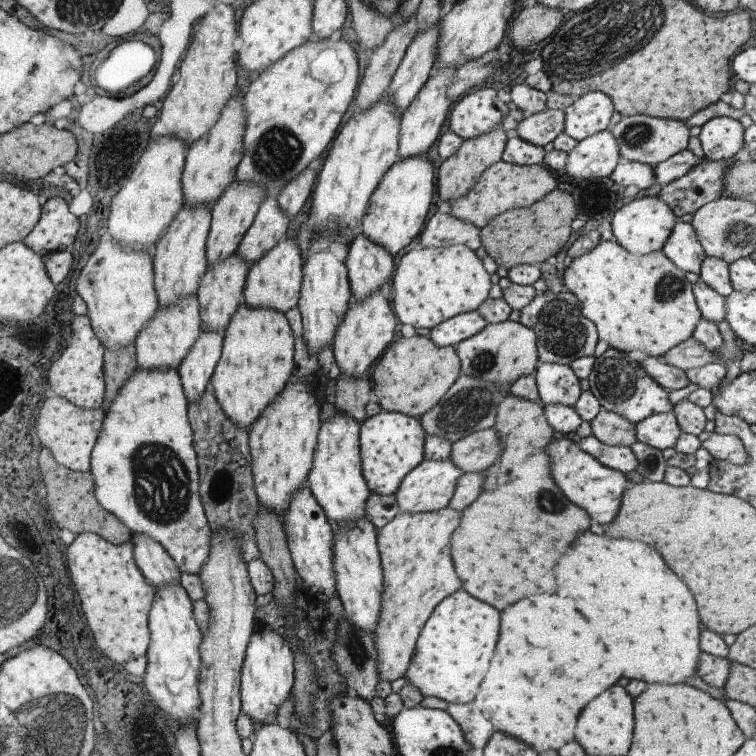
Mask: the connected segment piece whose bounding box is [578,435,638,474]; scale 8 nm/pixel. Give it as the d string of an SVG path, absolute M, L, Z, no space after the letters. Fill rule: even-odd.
M594 435L581 438L578 446L599 460L604 466L628 474L638 468L638 460L631 449L625 446L610 446L604 444Z

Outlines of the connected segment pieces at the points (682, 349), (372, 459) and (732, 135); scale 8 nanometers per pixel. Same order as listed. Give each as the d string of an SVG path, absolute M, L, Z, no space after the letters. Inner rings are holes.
M693 337L672 348L664 355L664 358L668 364L684 371L690 370L690 368L702 368L706 364L714 363L712 350L706 350Z
M382 410L374 416L367 417L361 423L362 432L359 434L360 454L363 457L363 474L366 476L368 488L372 493L394 495L402 485L404 478L424 460L424 430L416 418L387 410Z
M716 117L702 126L699 139L704 158L720 162L734 158L743 147L744 127L730 117Z

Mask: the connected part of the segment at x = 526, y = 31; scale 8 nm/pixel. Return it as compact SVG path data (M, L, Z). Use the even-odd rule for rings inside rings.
M540 2L530 8L521 7L510 26L509 39L516 48L540 44L554 32L554 28L560 26L564 18L562 14L565 13L556 8L548 8Z

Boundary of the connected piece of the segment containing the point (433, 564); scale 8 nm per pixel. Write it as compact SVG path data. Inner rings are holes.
M450 507L422 514L398 513L380 529L378 545L383 562L383 604L373 639L378 653L380 680L405 677L416 643L434 608L462 588L450 556L450 536L462 514Z

